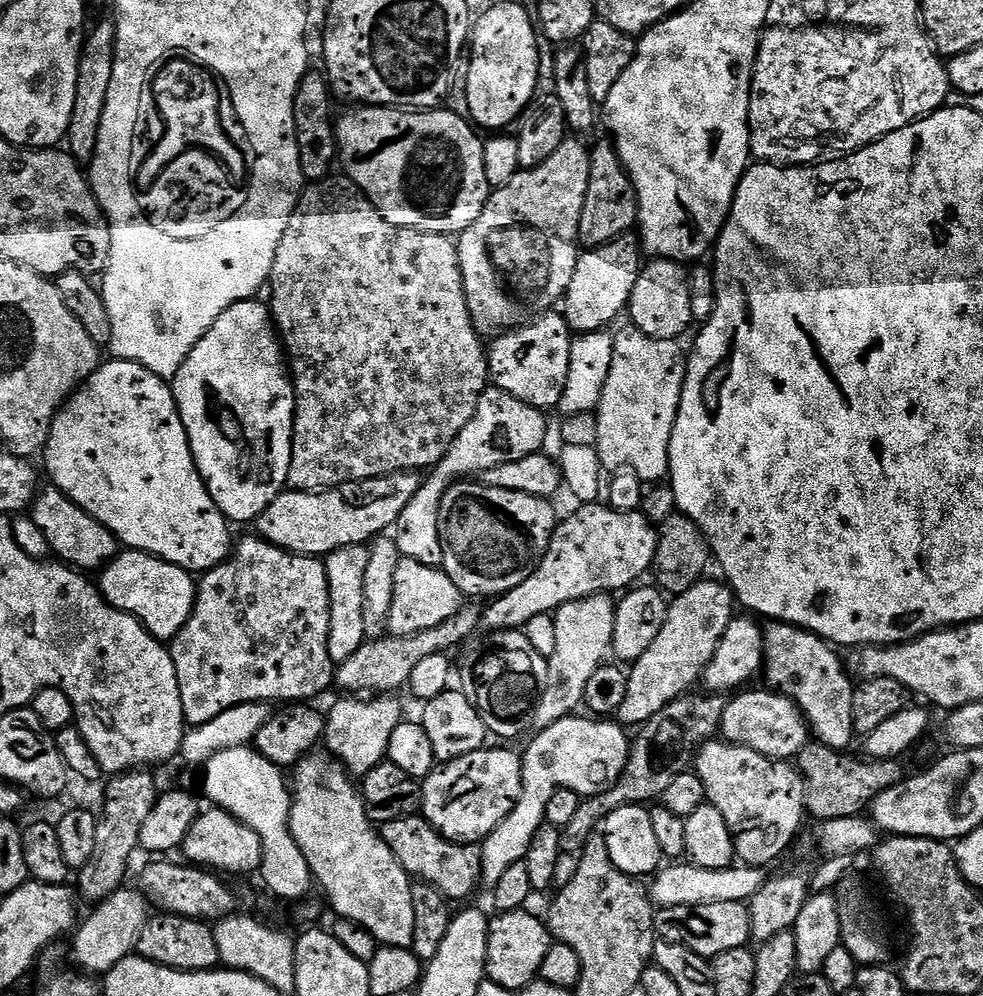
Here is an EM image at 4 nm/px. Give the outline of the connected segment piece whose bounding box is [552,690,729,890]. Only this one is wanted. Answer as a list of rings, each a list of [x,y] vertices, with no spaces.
[[[699,691],[679,696],[677,700],[670,702],[662,710],[658,710],[654,718],[639,725],[635,729],[636,736],[634,732],[631,737],[628,760],[620,777],[603,792],[581,799],[574,818],[566,822],[566,826],[560,833],[560,853],[558,866],[554,869],[553,889],[565,888],[570,878],[578,874],[578,866],[582,862],[586,842],[591,836],[597,835],[598,829],[609,814],[627,804],[647,805],[648,800],[659,801],[663,797],[666,786],[672,781],[674,769],[677,767],[675,766],[676,756],[672,753],[672,748],[676,752],[682,751],[683,748],[695,749],[719,733],[722,714],[726,710],[729,697],[715,692],[700,691],[700,693]]]

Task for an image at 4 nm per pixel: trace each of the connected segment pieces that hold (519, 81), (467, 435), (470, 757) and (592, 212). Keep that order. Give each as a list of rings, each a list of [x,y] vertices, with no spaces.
[[[496,4],[493,8],[488,8],[485,10],[481,16],[477,15],[475,17],[474,23],[472,25],[472,30],[470,33],[470,56],[472,52],[472,61],[468,64],[468,112],[467,115],[471,117],[473,121],[481,129],[484,128],[496,128],[492,130],[504,130],[507,124],[515,125],[519,121],[520,115],[524,112],[525,106],[537,95],[538,89],[536,89],[536,83],[540,80],[540,48],[536,45],[536,36],[538,40],[538,28],[534,23],[534,16],[531,11],[528,12],[520,4]]]
[[[498,387],[485,388],[478,402],[478,410],[474,410],[474,418],[470,418],[470,422],[462,426],[458,438],[454,438],[446,454],[423,477],[418,494],[410,498],[410,502],[396,520],[394,539],[401,557],[422,562],[422,566],[441,567],[444,559],[438,534],[438,518],[444,495],[461,478],[475,477],[494,466],[518,462],[518,458],[526,458],[541,451],[545,447],[544,439],[548,436],[548,424],[544,421],[544,416],[545,413],[541,409],[526,402],[518,402],[518,398],[506,394]]]
[[[492,747],[441,763],[422,781],[424,819],[455,844],[483,842],[511,814],[522,794],[521,757],[508,748]]]
[[[615,143],[592,144],[590,182],[586,186],[586,202],[582,202],[582,218],[578,222],[578,244],[581,249],[597,248],[611,240],[631,233],[637,227],[640,211],[631,178],[624,171],[624,163],[616,153]]]

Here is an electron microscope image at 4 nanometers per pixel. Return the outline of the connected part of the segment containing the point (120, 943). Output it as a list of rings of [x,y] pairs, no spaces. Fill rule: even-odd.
[[[121,890],[107,896],[91,909],[92,913],[75,929],[72,940],[72,952],[79,967],[88,974],[106,974],[118,962],[133,955],[136,946],[136,935],[148,921],[150,905],[139,891]],[[80,928],[80,929],[79,929]],[[76,936],[76,937],[75,937]],[[84,967],[84,968],[83,968]]]

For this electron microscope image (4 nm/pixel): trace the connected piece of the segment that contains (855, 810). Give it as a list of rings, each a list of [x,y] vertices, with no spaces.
[[[810,742],[799,752],[798,771],[806,781],[806,812],[809,817],[817,816],[817,821],[823,822],[861,815],[871,805],[872,799],[882,794],[882,790],[890,790],[890,786],[906,779],[906,771],[899,759],[874,760],[848,755],[852,754],[827,748],[819,742]]]

